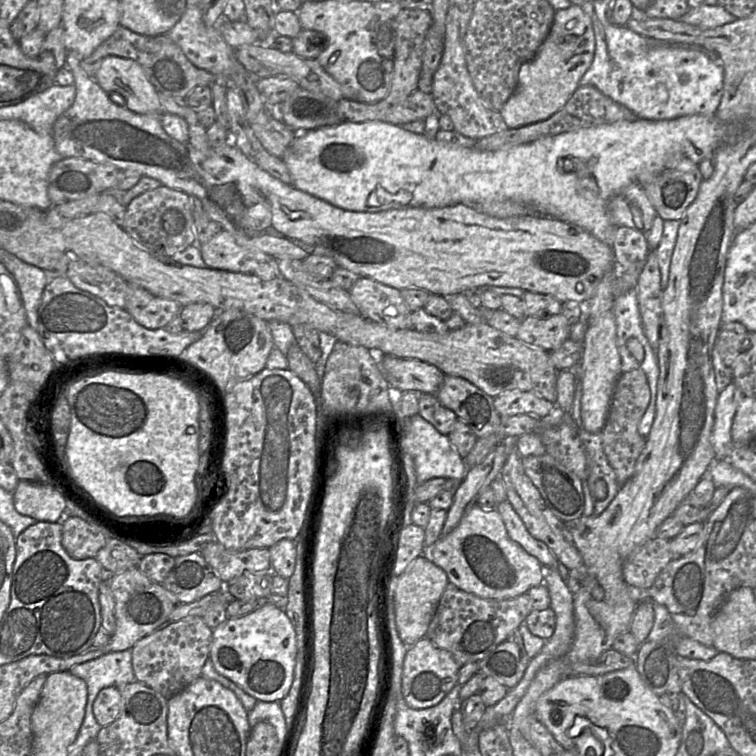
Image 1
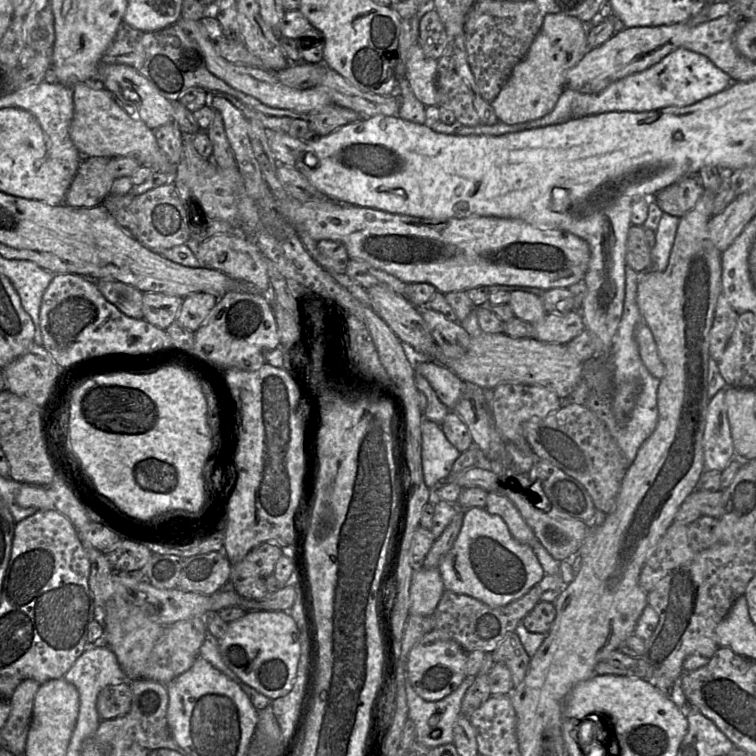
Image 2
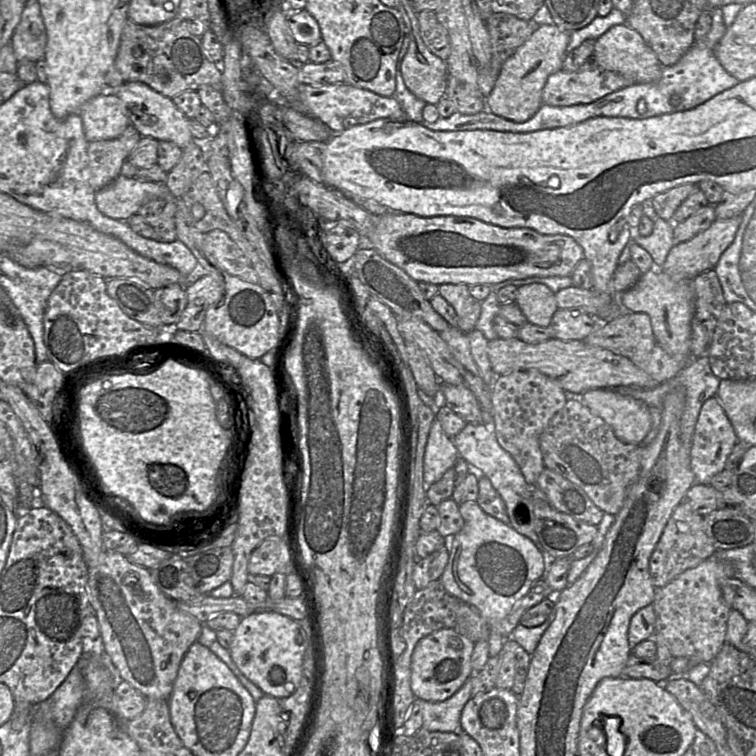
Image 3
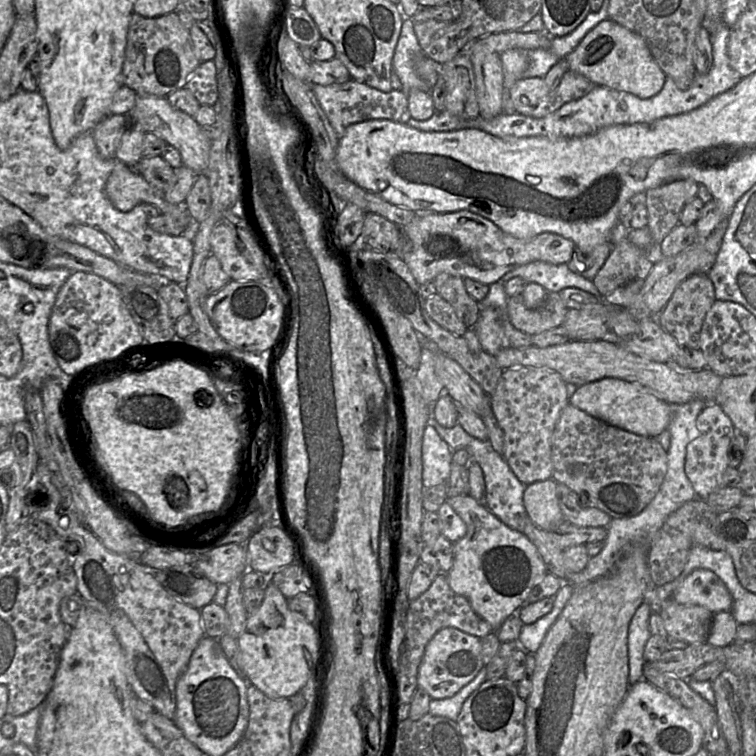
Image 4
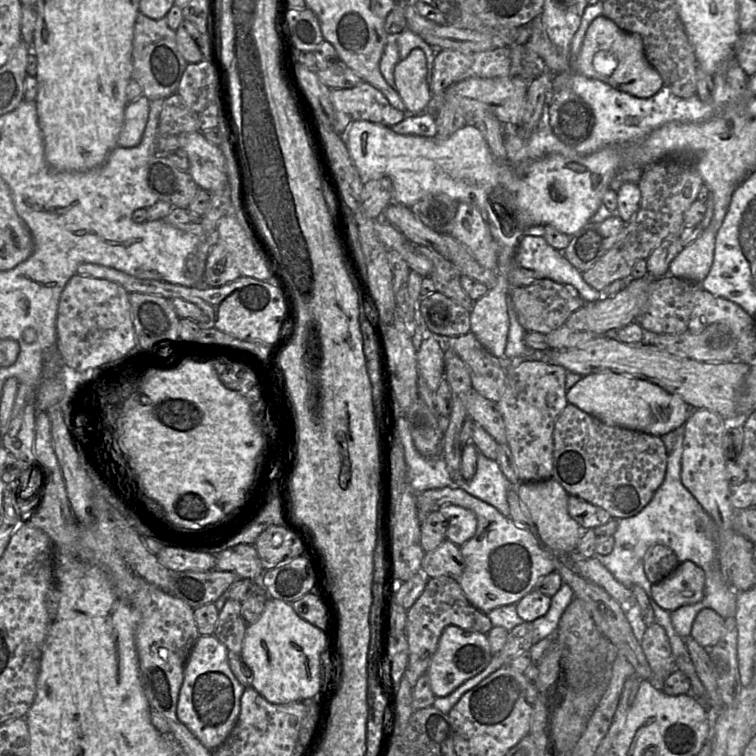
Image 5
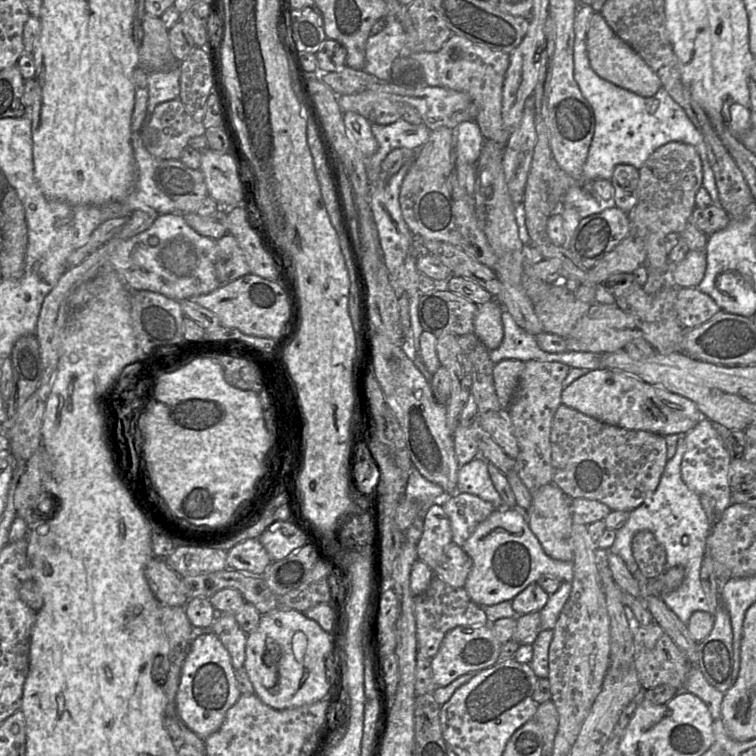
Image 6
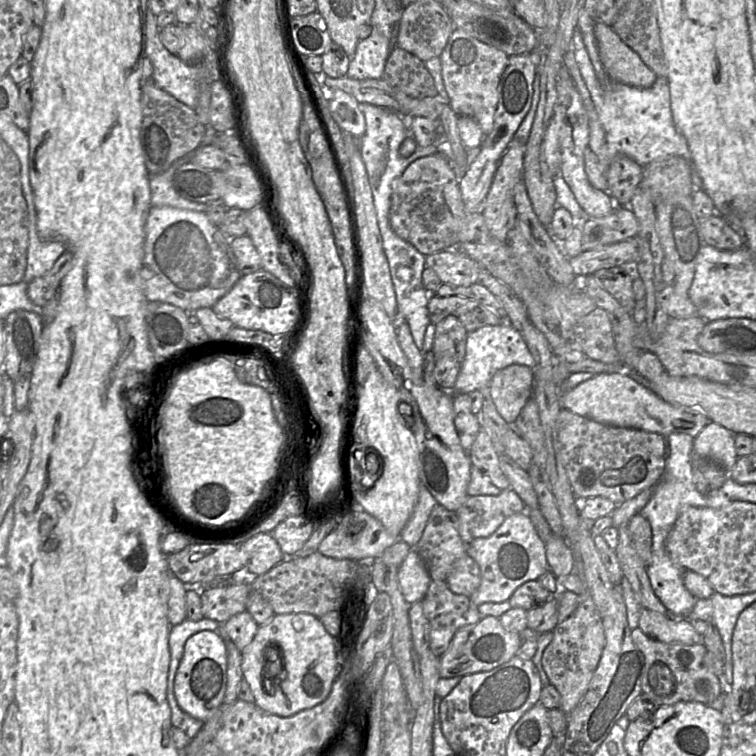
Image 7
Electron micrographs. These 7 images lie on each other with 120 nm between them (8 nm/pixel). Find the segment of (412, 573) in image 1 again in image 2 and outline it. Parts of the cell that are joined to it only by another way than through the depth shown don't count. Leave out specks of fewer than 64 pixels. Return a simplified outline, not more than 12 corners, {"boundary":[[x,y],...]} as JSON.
{"boundary":[[416,566],[409,614],[433,615],[444,592],[437,568]]}

